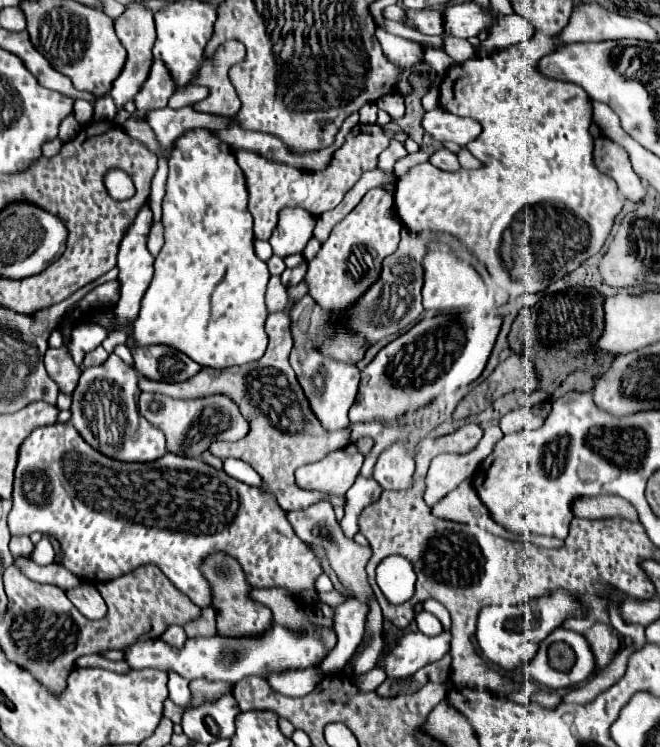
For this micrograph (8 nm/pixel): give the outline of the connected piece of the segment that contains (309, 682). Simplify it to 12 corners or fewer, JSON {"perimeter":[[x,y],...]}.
{"perimeter":[[321,668],[271,674],[283,696],[303,697],[323,680]]}

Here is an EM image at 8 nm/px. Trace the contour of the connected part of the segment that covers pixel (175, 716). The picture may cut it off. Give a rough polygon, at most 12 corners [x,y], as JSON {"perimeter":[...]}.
{"perimeter":[[171,700],[163,704],[163,714],[179,724],[183,708]]}

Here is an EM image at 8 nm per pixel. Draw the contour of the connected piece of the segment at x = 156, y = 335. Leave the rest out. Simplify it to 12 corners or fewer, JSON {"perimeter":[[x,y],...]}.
{"perimeter":[[235,152],[169,156],[165,246],[133,324],[209,368],[267,348]]}

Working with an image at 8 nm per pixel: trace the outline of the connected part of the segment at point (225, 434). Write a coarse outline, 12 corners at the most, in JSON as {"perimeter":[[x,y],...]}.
{"perimeter":[[141,394],[139,410],[167,450],[201,456],[241,440],[249,422],[225,394]]}

